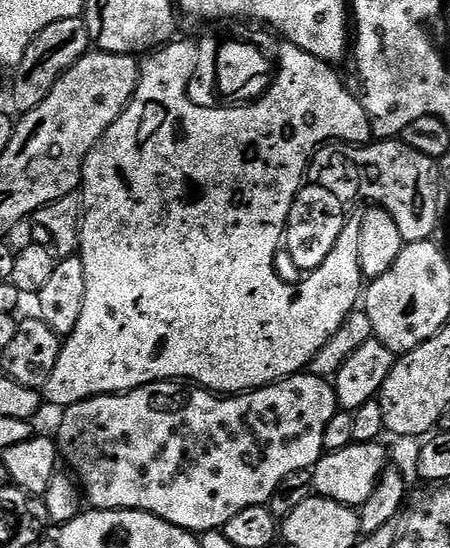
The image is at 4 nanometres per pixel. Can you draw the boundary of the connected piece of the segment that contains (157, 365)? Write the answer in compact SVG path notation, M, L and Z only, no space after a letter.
M175 40L170 44L148 53L142 59L139 67L139 83L135 89L135 94L131 98L129 105L123 109L121 116L114 122L105 132L105 136L101 136L101 140L89 152L89 156L83 165L83 180L81 183L81 193L83 196L83 225L79 227L79 249L78 257L83 259L85 264L85 308L81 308L81 320L77 320L77 328L69 335L66 335L65 341L59 347L59 363L57 368L53 368L53 376L44 384L41 394L44 399L47 398L53 405L58 408L66 408L83 402L87 398L96 398L102 394L128 394L130 390L136 390L142 386L147 386L151 382L165 382L168 380L186 380L188 383L194 384L199 388L210 388L214 393L220 396L234 396L242 394L252 388L260 386L272 386L274 382L281 382L284 378L289 378L293 374L306 371L311 365L313 356L317 356L317 352L321 352L321 348L325 348L325 344L329 340L329 336L333 336L333 332L337 332L337 328L341 328L351 311L356 309L358 300L365 290L365 279L361 272L361 232L358 228L343 229L340 238L336 242L336 246L324 263L309 274L311 286L306 284L295 285L293 283L285 283L278 278L278 274L274 268L275 254L284 245L284 230L287 226L287 217L289 216L290 206L294 202L299 189L304 185L305 175L309 170L309 156L314 155L320 148L326 147L328 144L366 144L372 141L373 135L371 125L369 124L369 116L365 116L365 108L361 108L358 97L354 93L352 95L345 87L339 83L339 78L335 75L336 67L331 64L324 64L319 58L315 58L309 52L298 50L293 45L286 45L279 51L279 64L281 77L279 77L279 86L275 86L275 90L271 90L271 95L263 102L259 102L259 106L251 106L251 110L195 110L195 106L191 106L191 102L187 102L187 98L183 98L183 86L187 82L187 74L191 74L191 61L193 55L191 50L187 50L186 40Z

